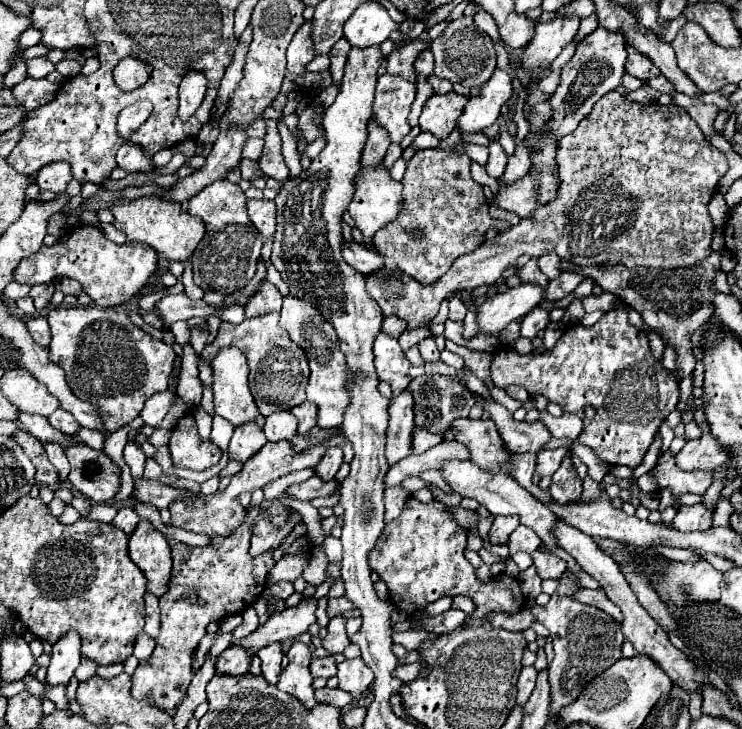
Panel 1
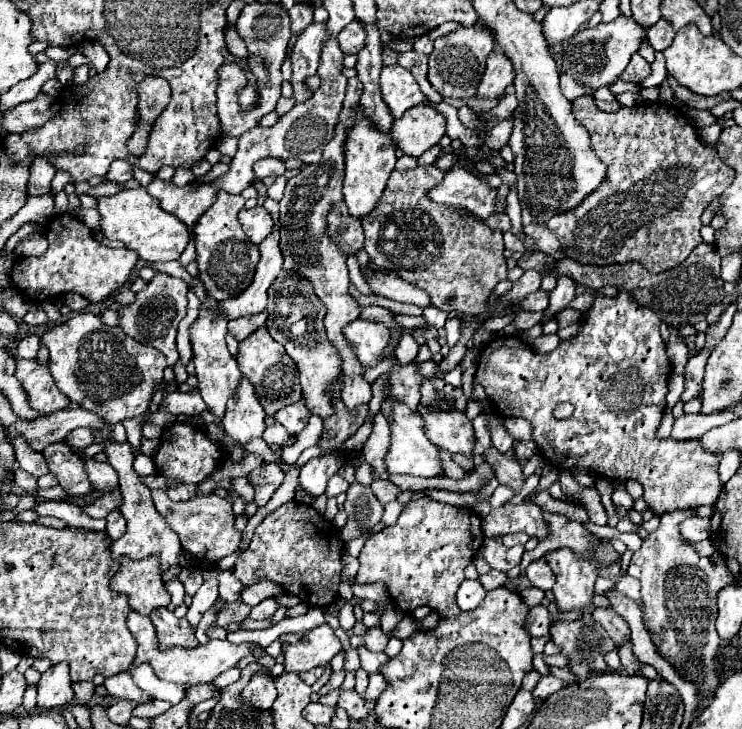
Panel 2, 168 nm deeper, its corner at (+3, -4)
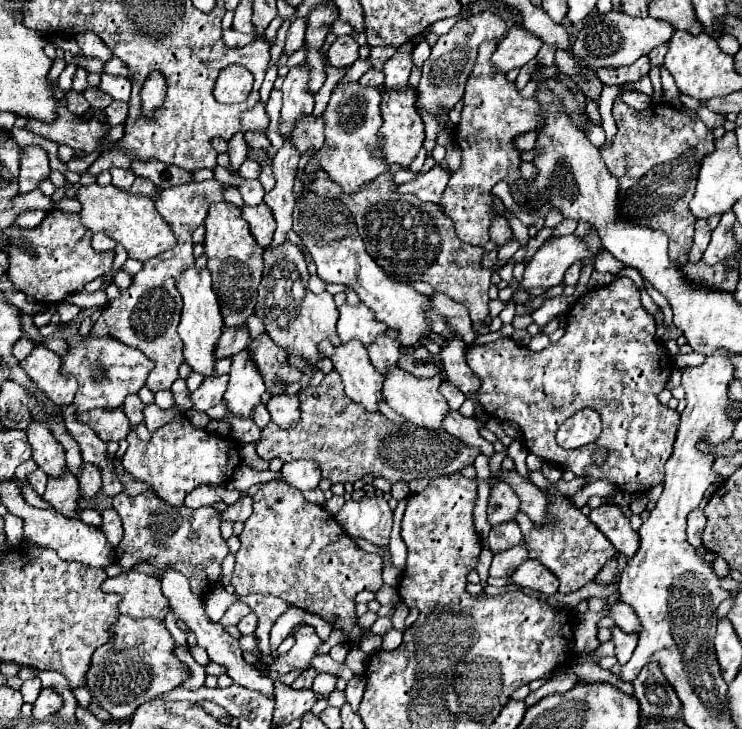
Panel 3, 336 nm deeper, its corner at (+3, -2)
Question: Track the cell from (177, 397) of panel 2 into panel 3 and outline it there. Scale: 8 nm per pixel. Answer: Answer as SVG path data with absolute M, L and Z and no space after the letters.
M219 375L219 377L213 377L213 379L205 379L201 383L201 387L195 393L191 393L193 409L207 411L207 409L215 407L217 403L221 403L227 383L229 383L229 375Z

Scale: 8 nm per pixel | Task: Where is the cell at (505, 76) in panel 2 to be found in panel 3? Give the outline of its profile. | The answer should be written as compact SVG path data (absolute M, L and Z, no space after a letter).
M511 27L511 31L505 35L505 39L499 41L497 51L493 53L493 63L499 71L507 73L515 67L523 67L527 61L531 61L537 51L541 49L543 41L535 37L525 27Z

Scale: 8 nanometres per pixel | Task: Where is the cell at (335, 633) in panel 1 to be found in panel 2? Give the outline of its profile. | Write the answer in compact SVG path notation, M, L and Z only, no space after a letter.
M323 623L307 635L307 643L289 645L285 653L285 671L303 673L319 665L329 665L331 659L341 651L341 643L333 629Z

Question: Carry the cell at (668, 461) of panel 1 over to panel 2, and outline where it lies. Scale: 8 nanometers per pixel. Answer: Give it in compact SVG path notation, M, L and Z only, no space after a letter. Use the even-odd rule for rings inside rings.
M621 291L615 297L597 295L591 313L585 319L583 331L567 341L561 341L551 353L539 355L531 347L525 347L525 343L517 337L497 337L489 341L481 351L475 381L485 387L499 415L531 421L533 441L539 445L547 463L561 469L583 467L611 481L635 479L643 485L643 499L655 515L669 513L669 509L681 509L681 505L715 505L721 493L721 481L717 475L719 457L703 451L697 441L675 443L673 439L657 439L657 427L667 405L667 379L671 373L667 345L659 335L659 325L661 319L657 313L635 303L627 291ZM559 401L575 407L569 419L557 421L553 417L553 409Z

